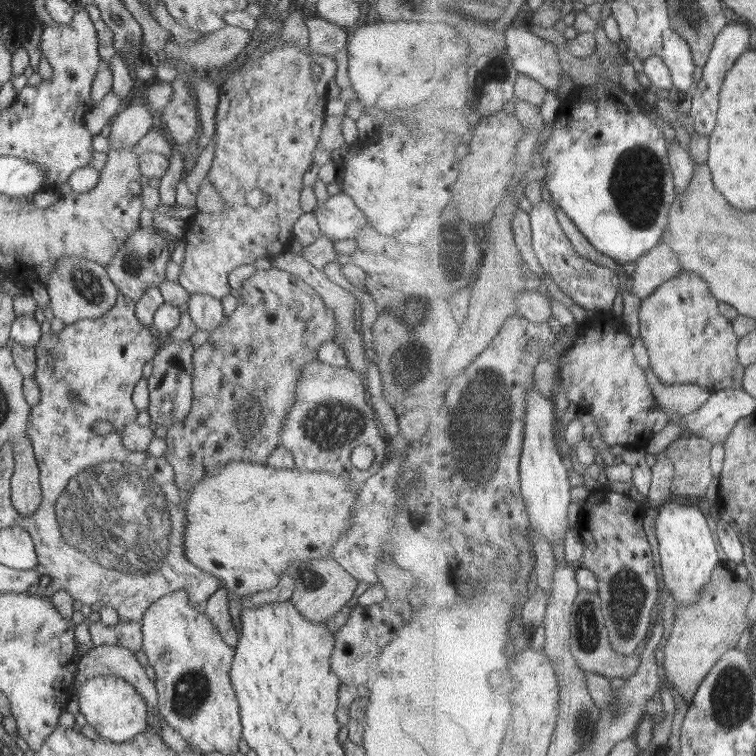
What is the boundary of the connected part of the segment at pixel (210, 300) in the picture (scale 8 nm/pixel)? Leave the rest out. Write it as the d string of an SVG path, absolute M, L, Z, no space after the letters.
M191 293L188 314L198 329L212 332L224 319L221 299L206 293Z

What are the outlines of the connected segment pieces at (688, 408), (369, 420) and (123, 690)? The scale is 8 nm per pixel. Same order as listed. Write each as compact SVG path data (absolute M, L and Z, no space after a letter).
M652 366L648 368L647 374L649 375L649 382L653 386L653 390L655 391L656 397L659 399L660 405L663 404L667 412L692 414L701 410L716 394L712 389L693 383L668 385L660 379L660 376L653 370Z
M314 360L306 364L301 369L300 375L297 388L295 389L295 401L288 415L284 418L282 434L304 434L302 422L304 422L304 418L306 418L312 410L316 410L320 404L326 404L326 402L346 402L346 404L358 408L358 410L362 412L362 416L364 416L364 422L366 422L362 434L360 434L356 440L352 440L352 444L348 444L348 448L346 448L346 450L348 450L348 452L346 452L346 460L348 460L348 456L350 456L350 450L354 450L357 446L363 444L376 448L378 452L374 452L374 454L376 454L374 458L374 460L376 460L376 462L374 462L374 474L377 476L378 468L382 468L388 458L388 452L385 447L387 437L383 434L382 430L378 430L376 420L374 420L374 416L376 416L376 414L374 414L375 411L366 404L366 394L364 390L366 381L364 381L364 378L362 378L360 374L353 372L348 366L346 366L346 368L339 368L338 366L324 364L319 360Z
M113 674L99 675L84 680L78 688L79 707L87 723L94 726L102 739L115 743L131 741L136 735L144 732L148 726L148 706L146 700L130 682Z

